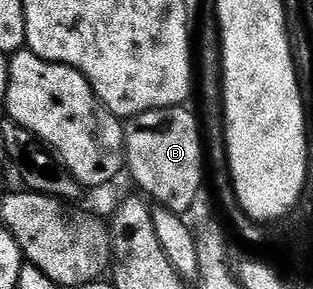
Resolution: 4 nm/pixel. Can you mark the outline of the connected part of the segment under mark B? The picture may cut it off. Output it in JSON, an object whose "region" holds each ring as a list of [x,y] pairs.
{"region":[[[185,106],[154,108],[152,112],[132,117],[124,125],[127,172],[133,175],[134,182],[150,201],[158,200],[160,207],[178,214],[184,214],[203,192],[203,132],[201,136],[196,118],[187,109]]]}

